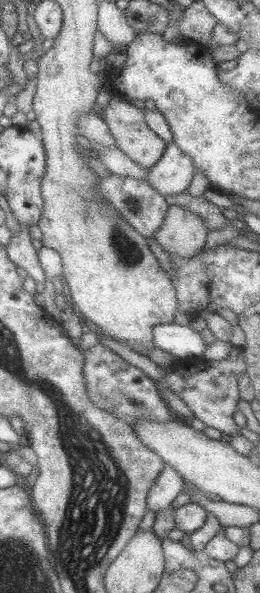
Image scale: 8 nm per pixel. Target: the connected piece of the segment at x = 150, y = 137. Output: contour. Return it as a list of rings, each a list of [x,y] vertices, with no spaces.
[[[120,96],[120,98],[112,97],[108,106],[100,114],[115,138],[115,145],[137,165],[142,168],[152,168],[161,159],[168,143],[149,127],[145,112],[146,109],[142,110]]]

